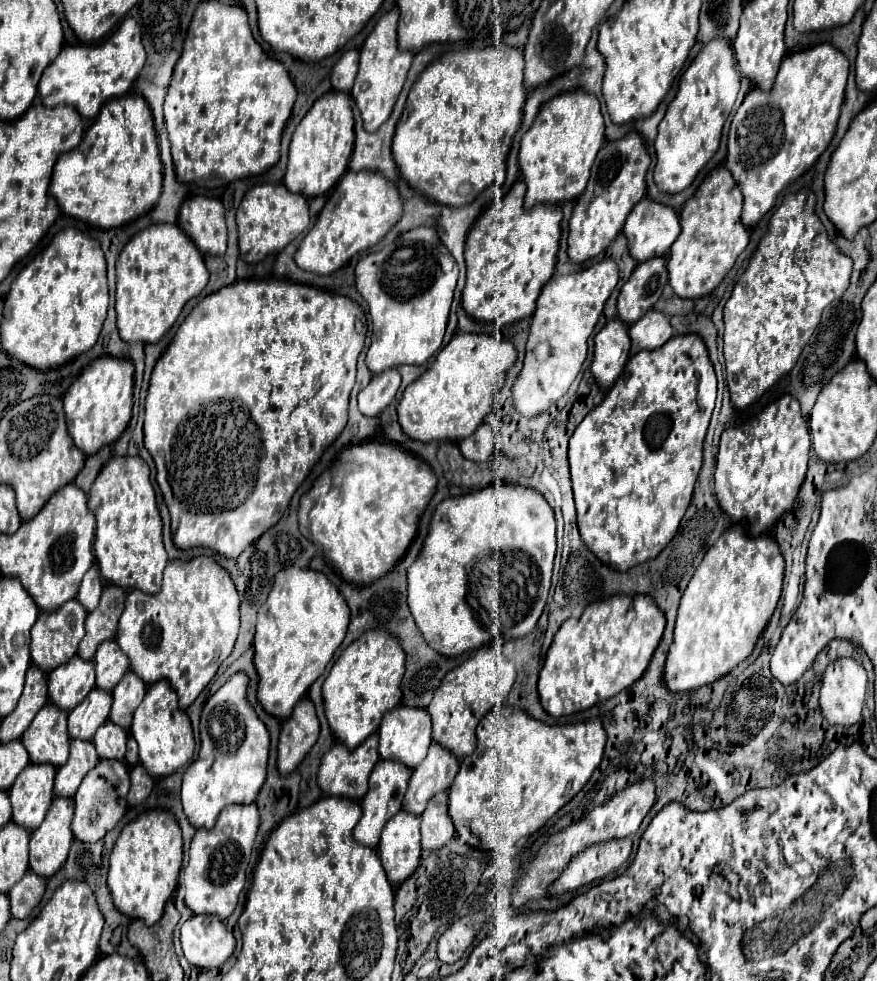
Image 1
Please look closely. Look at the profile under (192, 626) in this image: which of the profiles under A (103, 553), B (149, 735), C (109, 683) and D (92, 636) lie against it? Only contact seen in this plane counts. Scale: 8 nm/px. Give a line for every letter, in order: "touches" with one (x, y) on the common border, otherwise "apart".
A: touches (150, 592)
B: touches (171, 688)
C: touches (123, 652)
D: touches (121, 615)

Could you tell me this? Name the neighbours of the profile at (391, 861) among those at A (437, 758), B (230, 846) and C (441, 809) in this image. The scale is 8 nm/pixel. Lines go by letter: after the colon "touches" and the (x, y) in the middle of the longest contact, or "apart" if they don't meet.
A: touches (410, 812)
B: apart
C: touches (420, 833)

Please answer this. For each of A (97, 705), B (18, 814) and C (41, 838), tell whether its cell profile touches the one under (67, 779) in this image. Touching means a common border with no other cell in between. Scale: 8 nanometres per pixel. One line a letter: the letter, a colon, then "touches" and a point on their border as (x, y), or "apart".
A: touches (81, 740)
B: touches (53, 783)
C: touches (64, 797)

